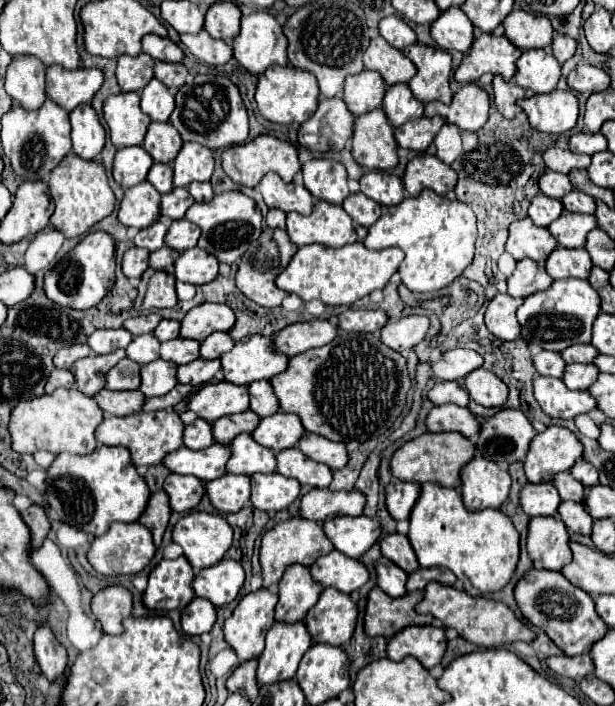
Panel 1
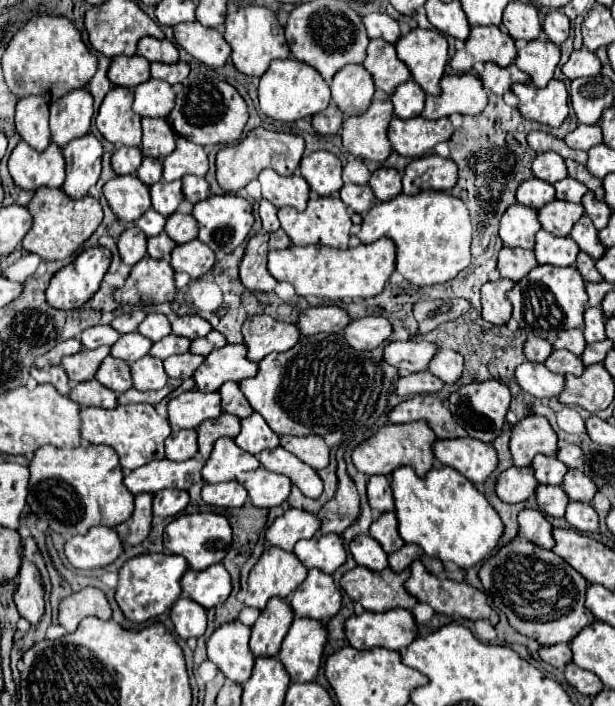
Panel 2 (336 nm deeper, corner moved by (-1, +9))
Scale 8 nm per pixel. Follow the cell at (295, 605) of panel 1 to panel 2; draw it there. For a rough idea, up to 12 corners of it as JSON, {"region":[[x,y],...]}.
{"region":[[278,597],[252,627],[254,659],[276,657],[292,625],[288,601]]}

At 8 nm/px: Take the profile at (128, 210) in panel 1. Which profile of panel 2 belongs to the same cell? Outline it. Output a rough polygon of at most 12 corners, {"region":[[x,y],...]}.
{"region":[[132,175],[104,185],[112,213],[134,223],[150,209],[148,187]]}

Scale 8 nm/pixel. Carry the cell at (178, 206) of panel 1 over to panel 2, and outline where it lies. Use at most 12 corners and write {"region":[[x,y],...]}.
{"region":[[180,181],[150,187],[152,207],[164,217],[184,201]]}

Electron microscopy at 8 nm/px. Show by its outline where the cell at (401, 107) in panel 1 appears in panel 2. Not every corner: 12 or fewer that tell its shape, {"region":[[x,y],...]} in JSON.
{"region":[[406,81],[392,95],[394,115],[418,117],[426,93],[416,81]]}

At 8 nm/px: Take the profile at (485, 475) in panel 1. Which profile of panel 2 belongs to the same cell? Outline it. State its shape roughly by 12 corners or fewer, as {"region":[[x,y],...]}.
{"region":[[472,437],[436,439],[436,461],[482,483],[498,465],[494,447]]}

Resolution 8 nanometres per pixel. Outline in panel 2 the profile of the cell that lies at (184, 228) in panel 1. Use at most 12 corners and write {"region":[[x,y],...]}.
{"region":[[174,213],[166,219],[174,243],[196,239],[198,225],[192,215]]}

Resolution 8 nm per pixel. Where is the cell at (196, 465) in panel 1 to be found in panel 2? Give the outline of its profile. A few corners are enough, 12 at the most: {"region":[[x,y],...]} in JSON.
{"region":[[152,461],[124,477],[132,495],[188,489],[202,461]]}

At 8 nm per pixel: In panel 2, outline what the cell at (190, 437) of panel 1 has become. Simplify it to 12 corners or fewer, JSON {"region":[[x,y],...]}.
{"region":[[174,429],[166,459],[186,461],[198,451],[194,429]]}

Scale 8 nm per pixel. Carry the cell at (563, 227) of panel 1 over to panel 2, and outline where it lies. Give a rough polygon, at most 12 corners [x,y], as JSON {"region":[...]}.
{"region":[[554,199],[538,211],[544,231],[568,235],[584,215],[580,203]]}

